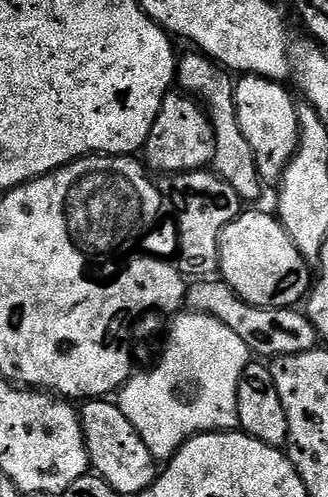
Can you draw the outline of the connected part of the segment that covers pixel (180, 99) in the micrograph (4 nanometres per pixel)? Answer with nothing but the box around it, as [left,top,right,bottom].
[140,91,214,175]

